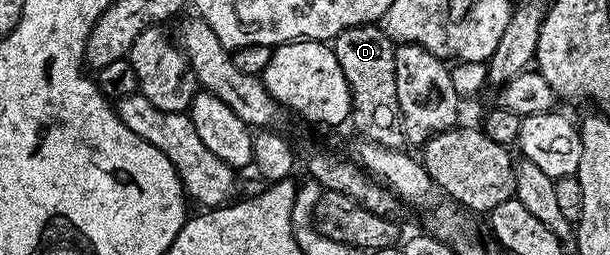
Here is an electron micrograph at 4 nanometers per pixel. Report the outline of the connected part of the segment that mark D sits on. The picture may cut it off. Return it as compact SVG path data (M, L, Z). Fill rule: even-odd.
M375 23L354 25L331 40L331 49L346 73L348 88L352 91L350 123L369 143L397 149L405 146L404 122L398 109L398 81L394 77L397 44L386 37L383 26Z

